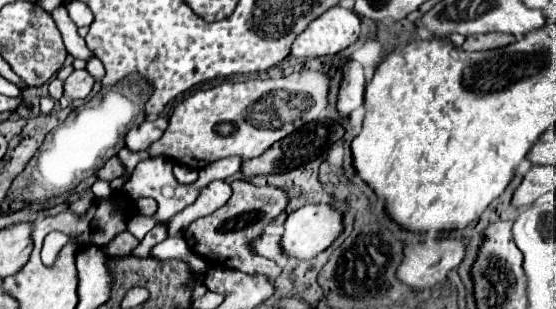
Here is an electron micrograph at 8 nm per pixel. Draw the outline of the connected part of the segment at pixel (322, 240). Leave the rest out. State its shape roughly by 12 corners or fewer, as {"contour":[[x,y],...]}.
{"contour":[[327,204],[291,212],[281,252],[309,260],[341,234]]}

